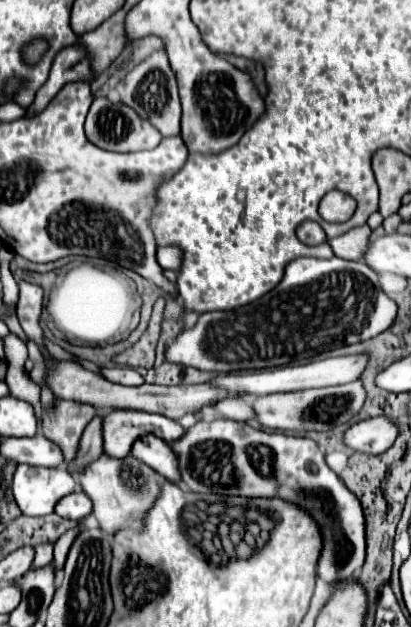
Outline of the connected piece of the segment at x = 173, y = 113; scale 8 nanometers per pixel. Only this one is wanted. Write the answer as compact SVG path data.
M166 49L154 51L150 57L146 57L142 63L138 63L118 85L116 91L120 93L122 101L128 107L134 107L144 119L150 119L164 137L170 135L180 135L180 119L182 119L182 107L180 107L180 97L178 97L178 85L174 71L168 63Z

